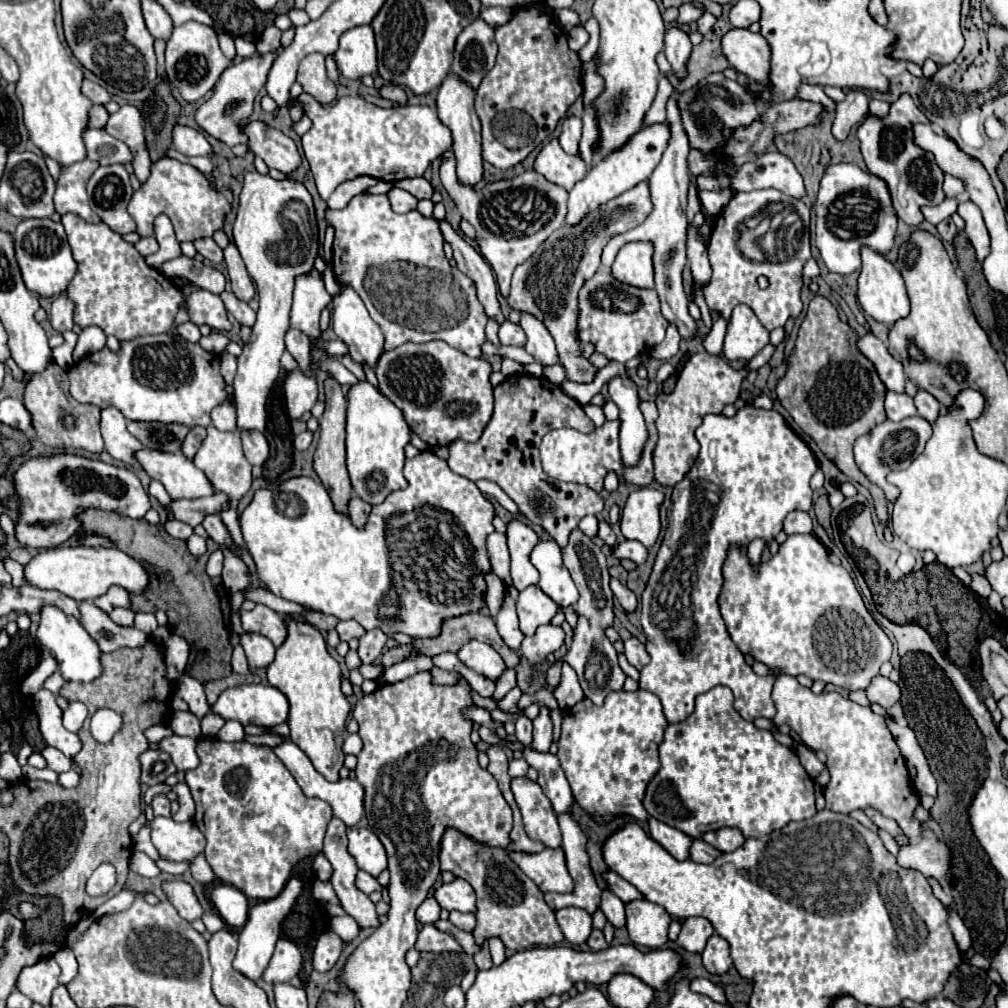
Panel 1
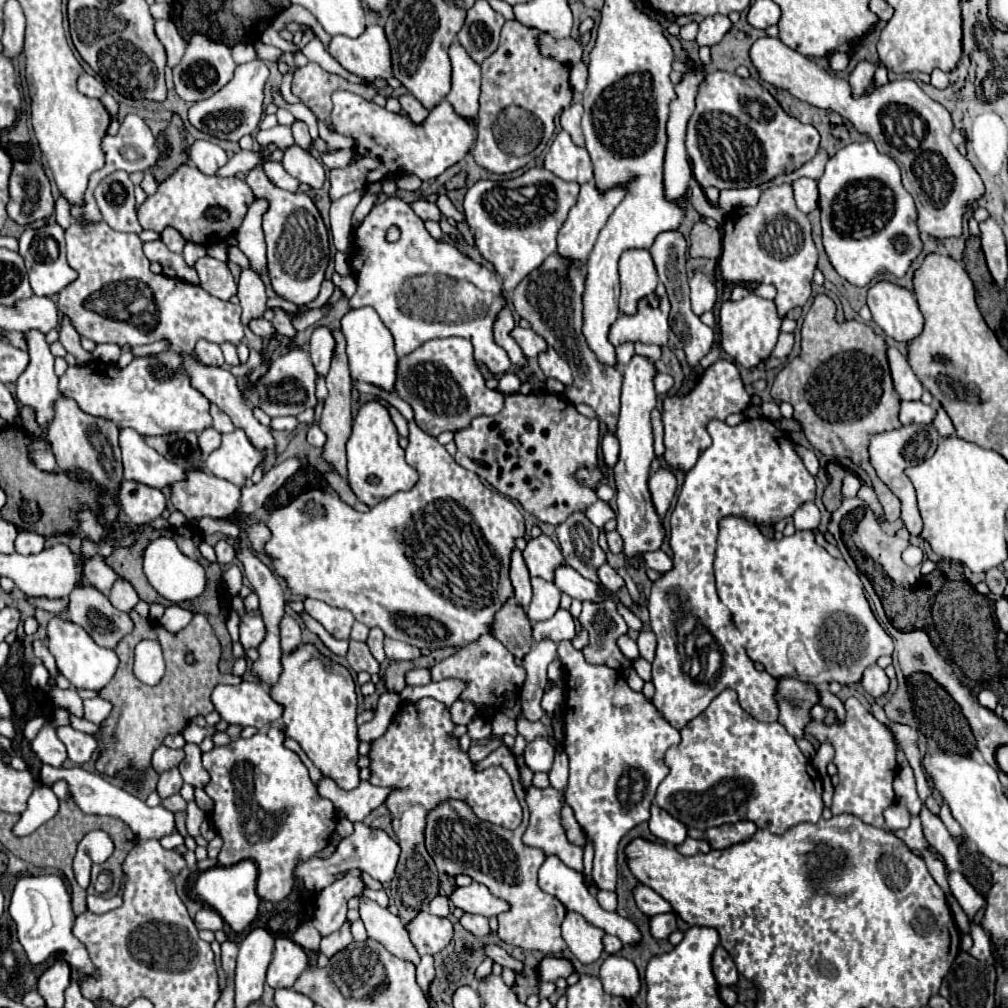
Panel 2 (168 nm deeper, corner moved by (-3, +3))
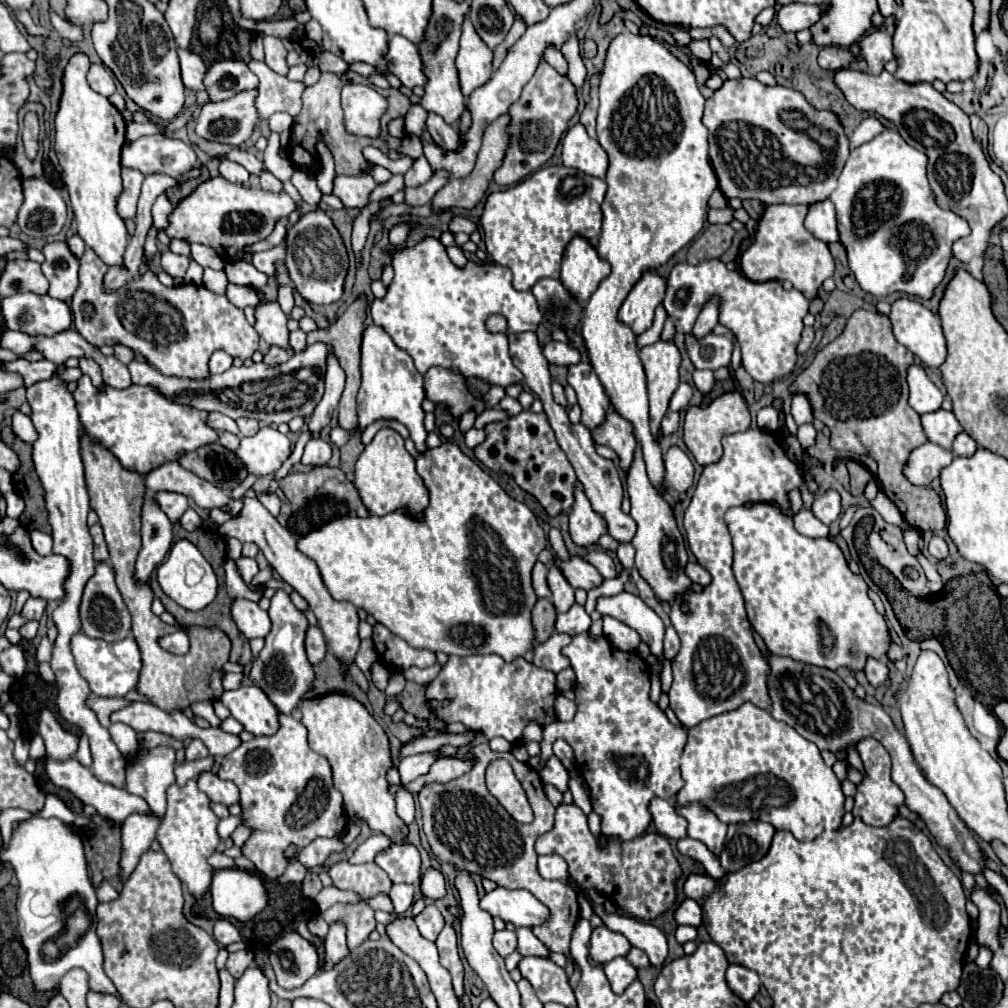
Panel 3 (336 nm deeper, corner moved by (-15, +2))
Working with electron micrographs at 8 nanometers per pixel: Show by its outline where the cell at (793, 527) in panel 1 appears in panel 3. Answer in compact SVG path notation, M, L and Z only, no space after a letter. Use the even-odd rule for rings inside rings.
M828 490L826 494L816 496L814 504L812 504L812 514L824 524L832 524L840 516L840 496L838 496L838 492Z

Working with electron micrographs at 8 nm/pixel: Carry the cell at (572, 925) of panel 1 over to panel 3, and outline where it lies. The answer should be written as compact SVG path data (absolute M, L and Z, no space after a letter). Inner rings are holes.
M598 926L592 930L590 944L588 944L588 952L590 952L592 962L606 964L618 956L626 956L628 950L630 950L630 942L624 934L610 932L604 926Z

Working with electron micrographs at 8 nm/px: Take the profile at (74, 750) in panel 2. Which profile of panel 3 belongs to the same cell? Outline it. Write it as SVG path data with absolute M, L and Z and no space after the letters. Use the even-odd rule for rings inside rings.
M84 734L80 736L80 748L78 748L78 752L76 752L74 758L76 758L80 764L84 764L84 766L92 766L90 746L88 746L88 738L84 738Z

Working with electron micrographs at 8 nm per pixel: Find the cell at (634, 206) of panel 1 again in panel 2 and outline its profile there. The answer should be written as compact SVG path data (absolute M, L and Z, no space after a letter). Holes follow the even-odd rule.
M550 255L542 267L524 277L518 287L512 291L512 305L516 313L526 319L532 329L544 337L544 341L570 365L574 373L574 383L564 389L570 403L586 403L596 411L596 419L606 425L610 433L616 431L616 421L620 413L620 385L622 373L618 369L600 365L588 345L584 345L584 335L580 333L582 313L580 313L580 297L584 293L584 269L576 273L576 269L568 269L560 257Z

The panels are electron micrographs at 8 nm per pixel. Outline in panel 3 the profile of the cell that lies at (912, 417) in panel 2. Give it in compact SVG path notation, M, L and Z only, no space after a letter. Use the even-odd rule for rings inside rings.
M936 410L936 412L928 412L920 416L924 434L928 436L930 442L940 444L942 448L950 448L952 440L956 438L958 432L962 432L962 426L958 424L956 416L948 410Z

